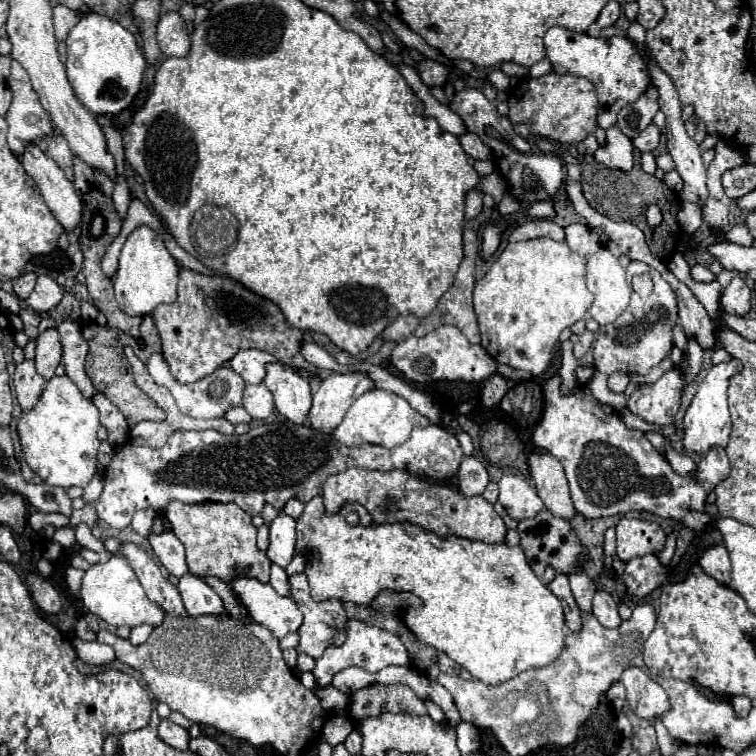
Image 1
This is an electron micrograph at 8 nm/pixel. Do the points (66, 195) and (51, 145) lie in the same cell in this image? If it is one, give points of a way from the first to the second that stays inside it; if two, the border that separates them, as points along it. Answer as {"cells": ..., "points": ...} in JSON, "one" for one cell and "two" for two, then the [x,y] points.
{"cells":"two","points":[[37,143],[42,152],[52,158],[64,171],[66,178],[69,181],[73,181]]}

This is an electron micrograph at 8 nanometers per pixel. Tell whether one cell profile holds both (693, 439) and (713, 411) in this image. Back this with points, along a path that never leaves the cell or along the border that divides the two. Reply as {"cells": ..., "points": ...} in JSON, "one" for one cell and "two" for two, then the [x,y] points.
{"cells":"one","points":[[696,423]]}

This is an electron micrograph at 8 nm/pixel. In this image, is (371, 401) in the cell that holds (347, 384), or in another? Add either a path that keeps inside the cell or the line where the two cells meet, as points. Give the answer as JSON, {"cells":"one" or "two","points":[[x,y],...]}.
{"cells":"two","points":[[333,435],[334,430],[342,423],[348,408],[362,394],[374,388]]}

